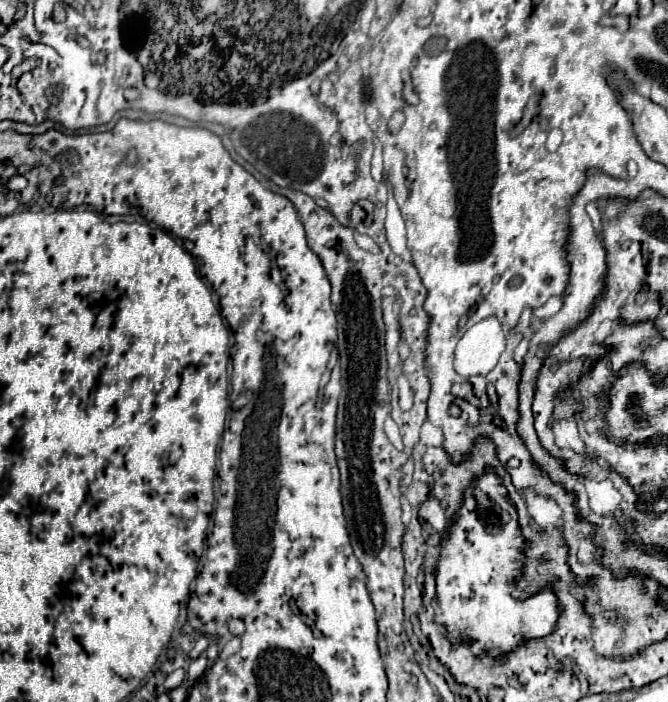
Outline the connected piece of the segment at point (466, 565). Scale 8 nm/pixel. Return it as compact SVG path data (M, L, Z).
M491 471L483 473L465 491L459 515L445 533L445 539L441 543L441 559L437 565L437 621L447 627L449 639L453 643L459 643L461 639L463 641L475 639L491 657L499 657L501 653L509 653L516 649L525 637L545 637L553 631L561 609L557 607L551 589L535 593L525 601L515 601L511 597L513 581L521 575L523 543L525 541L519 535L517 525L517 511L509 503L501 479Z

